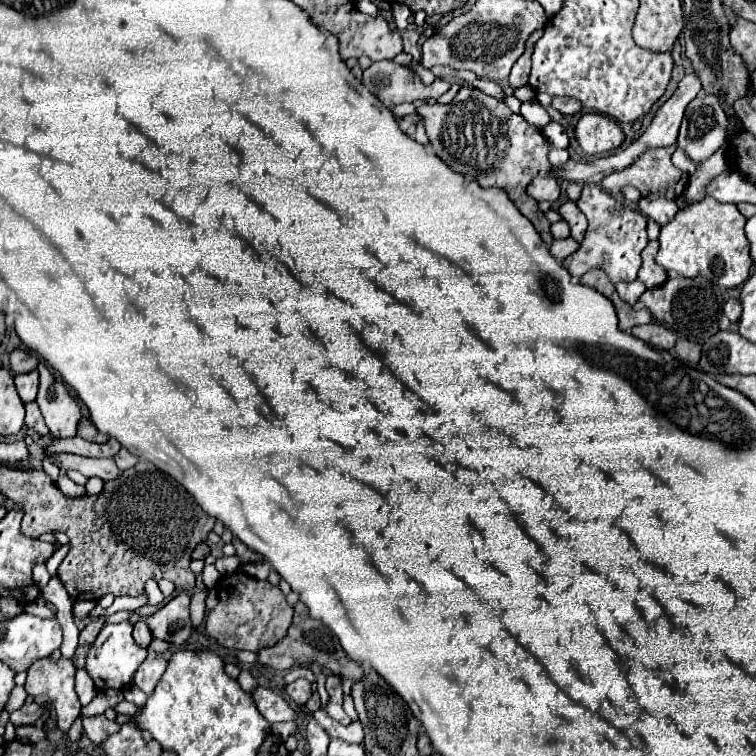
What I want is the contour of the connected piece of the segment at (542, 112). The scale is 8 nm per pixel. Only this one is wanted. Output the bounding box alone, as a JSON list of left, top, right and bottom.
[520,98,551,129]

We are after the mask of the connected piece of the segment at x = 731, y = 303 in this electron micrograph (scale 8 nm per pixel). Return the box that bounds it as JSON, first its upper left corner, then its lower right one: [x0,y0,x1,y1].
[724,298,742,322]

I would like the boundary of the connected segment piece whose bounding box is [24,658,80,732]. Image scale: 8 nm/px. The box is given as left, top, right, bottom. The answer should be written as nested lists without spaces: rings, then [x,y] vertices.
[[[40,658],[28,668],[28,680],[24,690],[30,696],[48,696],[56,714],[58,728],[68,732],[80,712],[80,702],[74,692],[74,664],[72,660]]]

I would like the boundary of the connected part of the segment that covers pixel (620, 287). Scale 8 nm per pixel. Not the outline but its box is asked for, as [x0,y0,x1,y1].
[616,280,646,304]

